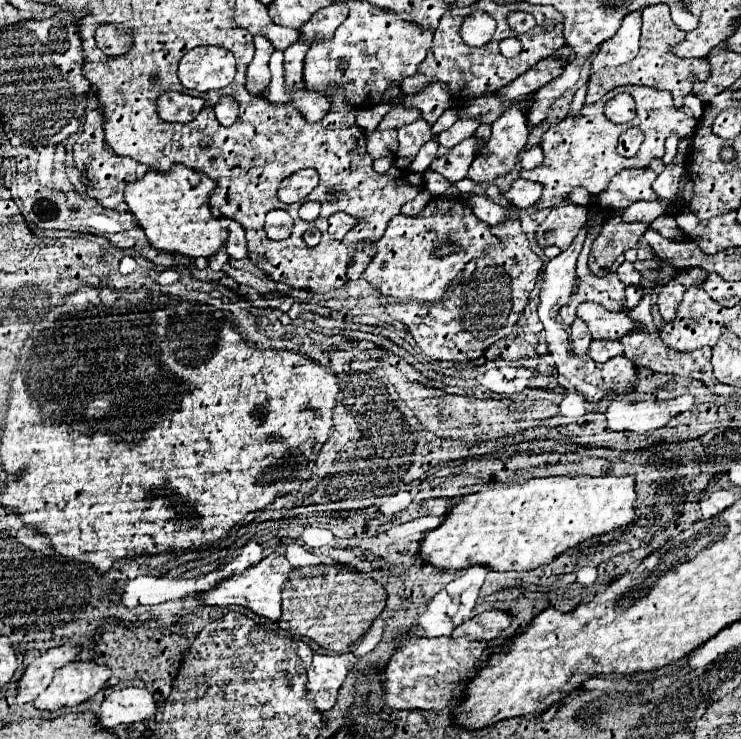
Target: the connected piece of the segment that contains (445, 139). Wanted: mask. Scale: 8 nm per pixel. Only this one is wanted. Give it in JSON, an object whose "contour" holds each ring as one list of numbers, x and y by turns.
{"contour":[[458,119,448,131,440,133,438,143,442,143,442,147,446,147,446,149,452,149,452,147,458,145,460,141,472,137,472,133,476,131,478,125,480,125,478,119]]}

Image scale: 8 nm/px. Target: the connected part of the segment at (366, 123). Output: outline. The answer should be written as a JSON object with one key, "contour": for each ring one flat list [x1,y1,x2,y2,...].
{"contour":[[376,105,376,107,366,107,366,109,360,109,356,113,356,125,362,127,364,131,374,131,378,127,378,123,384,119,384,115,390,111,392,105]]}

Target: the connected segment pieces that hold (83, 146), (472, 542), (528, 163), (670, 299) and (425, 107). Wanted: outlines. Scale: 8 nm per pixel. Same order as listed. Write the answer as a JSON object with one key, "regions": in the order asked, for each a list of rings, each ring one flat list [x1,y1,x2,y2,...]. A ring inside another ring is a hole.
{"regions":[[[94,109,86,115,86,125,88,129,84,129,78,137,76,137,76,143,74,143,74,163,78,167,78,171,82,173,82,183,86,185,86,193,88,197,96,199,102,203,102,207,106,209,116,209,122,201,124,201,124,189,128,183,136,181,136,167,138,163,136,161,128,161,124,157,124,175,120,175,120,157,116,157,106,145,104,145,104,131,102,129,92,129,92,123,104,123,104,117,102,117,102,111,100,109]],[[606,475,606,477,546,477,546,479,530,479,522,485,514,483,514,485,500,485,500,487,484,487,482,491,478,491,474,495,462,497,454,505,454,509,448,511,442,525,424,535,420,549,418,549,418,557,436,569,456,569,458,571,458,569,468,569,472,565,484,565,492,571,532,571,536,567,552,563,556,557,560,557,562,553,566,553,568,549,576,547,578,543,582,543,590,537,610,533,610,531,620,529,620,527,628,525,630,521,634,521,634,501,636,501,636,493,634,493,634,477,632,475,626,475,626,477,610,477,610,475]],[[534,145,534,147,530,147,530,149,526,149,526,151,522,153,520,165,522,165,524,169,534,169,534,167,538,167,538,165,542,163,542,159,544,159,544,153,542,153,540,145]],[[684,269,680,271,668,285,664,285,658,293,658,309,664,321,676,319,676,307,682,303,684,293,696,285,700,287,708,279,708,271,704,269]],[[432,81,428,83,428,87,424,87,424,91,416,93,416,95,406,95,400,101,404,107,414,107,420,111,422,119,428,121,430,125,436,123,436,119,452,107,452,93,448,93,448,87,440,81]]]}

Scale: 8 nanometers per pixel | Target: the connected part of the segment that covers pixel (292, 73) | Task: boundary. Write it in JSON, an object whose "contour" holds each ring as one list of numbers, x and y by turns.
{"contour":[[302,41,288,47,284,51,284,69,286,69,286,83,290,87,302,87,304,89,304,83,302,83,302,65,304,65,304,55,306,55,306,43]]}

